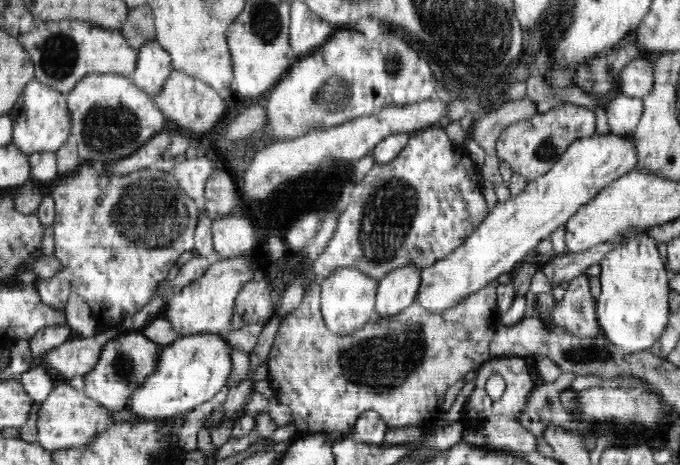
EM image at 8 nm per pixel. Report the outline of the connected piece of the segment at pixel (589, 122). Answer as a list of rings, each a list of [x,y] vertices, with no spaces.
[[[566,103],[506,127],[499,134],[495,150],[500,161],[506,161],[513,172],[522,174],[530,183],[544,176],[577,139],[589,138],[592,134],[595,134],[595,112]]]

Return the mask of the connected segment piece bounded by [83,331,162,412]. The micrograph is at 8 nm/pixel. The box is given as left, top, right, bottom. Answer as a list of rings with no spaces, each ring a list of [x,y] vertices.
[[[132,331],[106,342],[100,352],[100,359],[96,367],[84,376],[84,392],[111,412],[124,410],[133,388],[140,386],[144,382],[144,378],[148,378],[148,374],[152,374],[156,370],[161,350],[162,346],[148,339],[140,331]]]

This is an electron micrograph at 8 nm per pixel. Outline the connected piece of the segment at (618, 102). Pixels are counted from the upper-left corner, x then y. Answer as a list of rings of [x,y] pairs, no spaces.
[[[622,94],[616,96],[606,109],[610,130],[620,138],[633,132],[643,113],[644,104],[642,99],[626,97]]]

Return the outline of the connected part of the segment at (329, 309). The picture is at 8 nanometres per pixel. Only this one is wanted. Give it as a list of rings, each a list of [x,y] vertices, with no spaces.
[[[356,267],[336,268],[328,278],[321,282],[321,313],[328,330],[336,334],[352,334],[360,330],[368,321],[375,319],[375,300],[379,281],[364,274]]]

